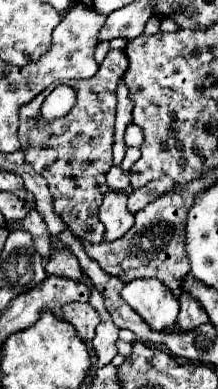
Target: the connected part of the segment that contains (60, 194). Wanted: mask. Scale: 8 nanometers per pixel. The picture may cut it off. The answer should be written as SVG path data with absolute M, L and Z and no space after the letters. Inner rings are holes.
M121 49L107 53L99 71L91 79L65 81L77 91L77 105L63 117L47 127L31 127L27 121L37 117L41 101L47 97L47 89L39 93L33 101L19 109L19 141L25 161L47 181L53 195L53 209L71 227L73 235L93 245L105 241L105 227L99 221L99 205L103 193L109 189L105 183L105 173L109 171L111 145L113 145L113 125L115 125L115 89L119 79L127 69L127 57Z

